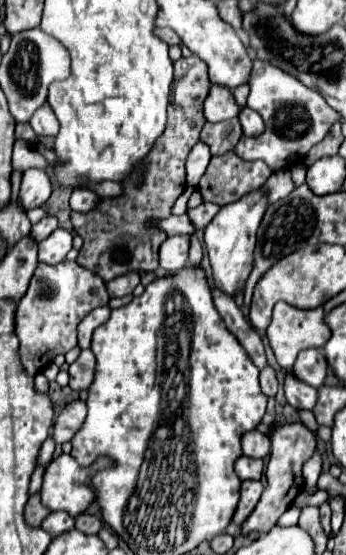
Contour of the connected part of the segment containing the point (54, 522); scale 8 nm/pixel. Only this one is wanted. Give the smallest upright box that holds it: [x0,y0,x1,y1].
[42,512,76,536]

